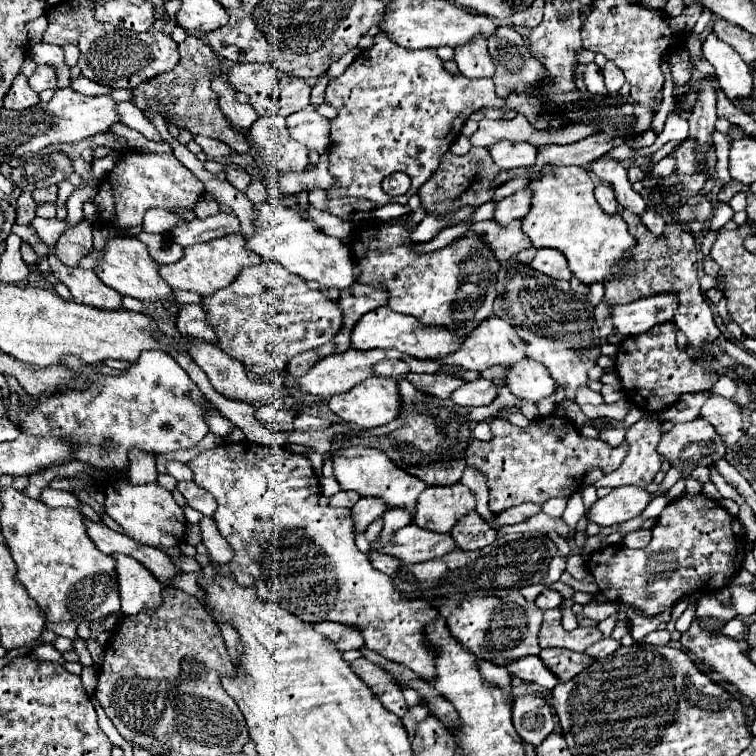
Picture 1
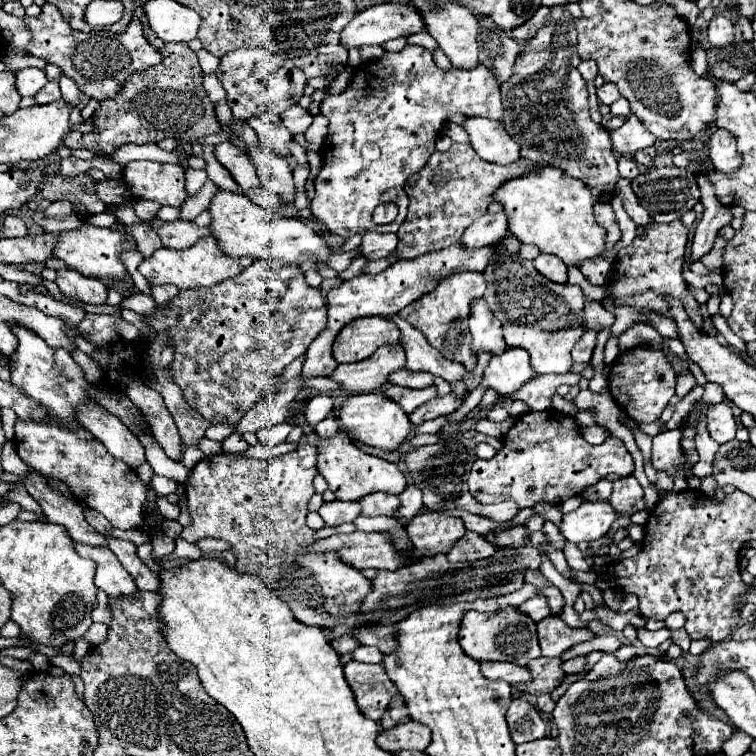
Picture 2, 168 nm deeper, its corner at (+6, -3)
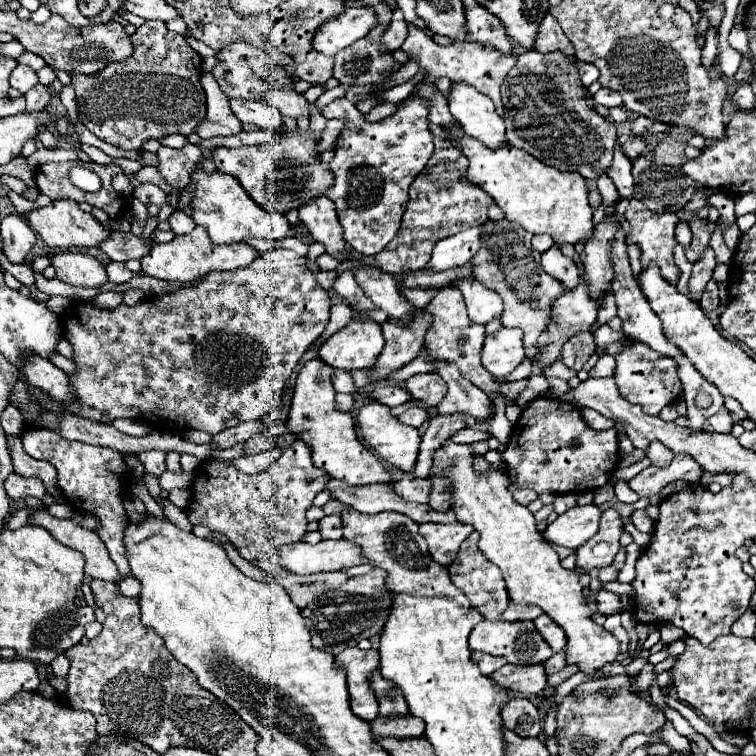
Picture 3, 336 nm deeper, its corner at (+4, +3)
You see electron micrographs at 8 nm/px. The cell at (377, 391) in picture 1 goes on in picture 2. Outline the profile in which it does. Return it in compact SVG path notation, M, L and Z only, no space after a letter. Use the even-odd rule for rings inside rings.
M372 391L372 393L360 393L360 395L348 395L346 401L342 403L340 409L336 409L336 419L340 427L350 433L354 439L362 441L364 445L372 445L378 449L394 451L398 449L410 435L410 419L404 413L404 409L386 397L382 391Z

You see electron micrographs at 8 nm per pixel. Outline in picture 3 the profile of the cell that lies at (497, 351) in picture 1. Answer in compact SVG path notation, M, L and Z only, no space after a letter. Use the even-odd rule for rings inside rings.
M460 277L450 285L462 291L468 307L468 315L474 323L488 323L494 317L502 315L502 299L498 297L496 291L488 289L480 281L472 277Z

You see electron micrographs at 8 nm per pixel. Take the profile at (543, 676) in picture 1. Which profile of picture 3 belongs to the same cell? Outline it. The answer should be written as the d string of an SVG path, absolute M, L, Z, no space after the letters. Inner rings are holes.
M472 651L472 661L482 669L484 675L490 675L492 671L500 669L506 663L506 661L502 661L502 657L490 657L482 651Z

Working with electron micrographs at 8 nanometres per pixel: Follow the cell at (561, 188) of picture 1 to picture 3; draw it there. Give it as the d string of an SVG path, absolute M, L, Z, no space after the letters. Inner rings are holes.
M448 125L444 129L452 145L458 147L470 161L466 169L468 181L484 189L504 211L506 219L520 223L534 235L548 233L556 245L586 241L592 235L592 207L588 203L588 187L582 175L562 173L516 147L490 149L484 143L468 137L460 127Z

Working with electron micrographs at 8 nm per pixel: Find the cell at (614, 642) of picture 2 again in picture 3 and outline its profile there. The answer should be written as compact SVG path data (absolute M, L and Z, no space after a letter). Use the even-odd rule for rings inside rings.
M554 653L554 655L544 663L544 667L546 667L546 675L558 673L558 671L564 667L564 663L566 663L566 661L562 661L562 653Z

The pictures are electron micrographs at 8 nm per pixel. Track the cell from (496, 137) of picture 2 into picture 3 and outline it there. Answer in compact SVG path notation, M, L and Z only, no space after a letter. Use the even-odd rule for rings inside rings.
M452 83L448 105L454 119L470 137L492 149L506 143L504 119L494 111L490 97L482 95L466 83Z

